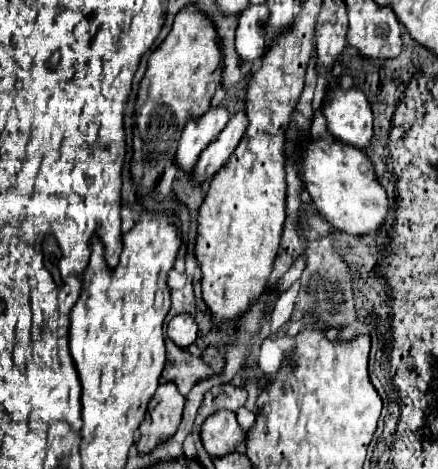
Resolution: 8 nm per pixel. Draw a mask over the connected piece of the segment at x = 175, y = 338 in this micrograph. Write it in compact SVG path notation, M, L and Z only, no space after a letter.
M178 314L168 322L166 334L180 348L186 348L196 340L196 322L190 314Z

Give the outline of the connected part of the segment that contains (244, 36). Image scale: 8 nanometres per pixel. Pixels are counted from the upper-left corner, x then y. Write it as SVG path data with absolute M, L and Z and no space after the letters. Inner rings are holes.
M250 4L246 12L242 12L238 30L236 30L236 52L244 58L254 62L264 52L264 32L260 28L262 22L268 20L266 4Z

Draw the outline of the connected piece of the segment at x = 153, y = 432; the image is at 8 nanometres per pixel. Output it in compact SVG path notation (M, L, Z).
M160 384L146 408L146 418L140 424L138 450L148 452L172 436L180 424L182 408L184 396L178 392L178 388L174 388L174 384Z

